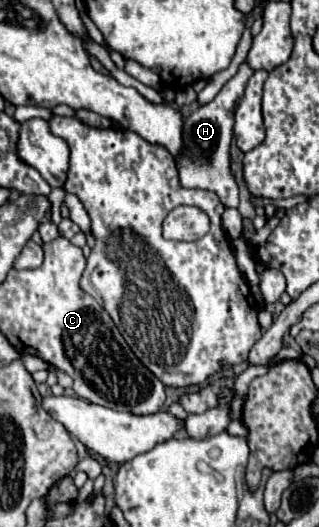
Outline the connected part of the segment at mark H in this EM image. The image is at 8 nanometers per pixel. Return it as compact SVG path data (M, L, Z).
M246 61L238 67L238 73L222 87L222 91L206 105L198 107L182 125L182 143L186 149L176 157L176 169L180 185L186 189L204 189L218 195L224 207L238 207L238 185L230 169L230 143L234 137L234 109L242 99L246 81L254 75L254 69Z

